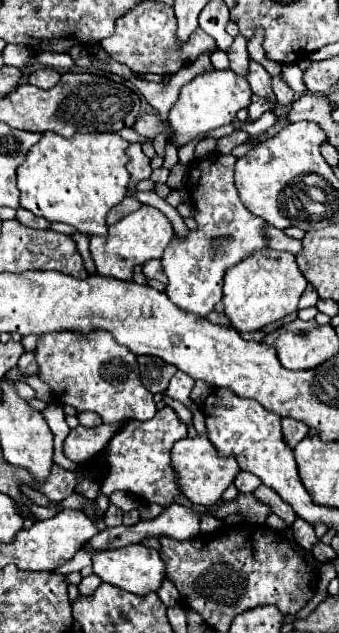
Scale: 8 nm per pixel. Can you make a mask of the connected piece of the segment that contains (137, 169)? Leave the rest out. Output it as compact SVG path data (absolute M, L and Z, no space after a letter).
M132 144L132 146L128 148L128 156L130 156L130 162L128 162L128 170L130 170L128 196L134 196L134 194L136 194L136 184L138 184L140 180L150 178L152 168L150 168L150 160L144 156L140 144Z

